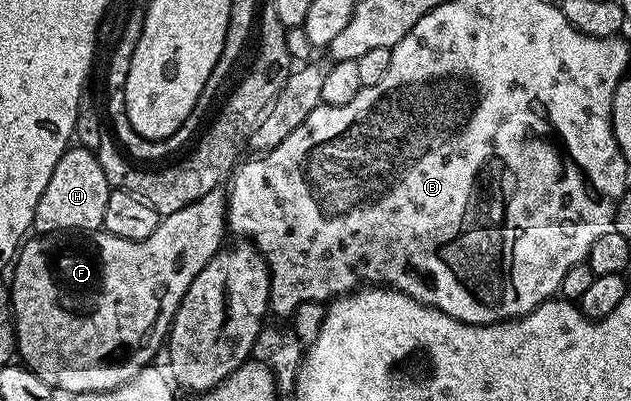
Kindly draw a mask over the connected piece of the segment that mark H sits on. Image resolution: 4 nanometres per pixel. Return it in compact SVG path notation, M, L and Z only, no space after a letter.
M78 145L68 147L61 161L57 161L53 169L53 177L49 177L49 185L45 185L45 193L41 193L41 201L37 205L33 224L34 230L39 233L98 232L103 226L105 204L109 202L112 190L94 151Z

